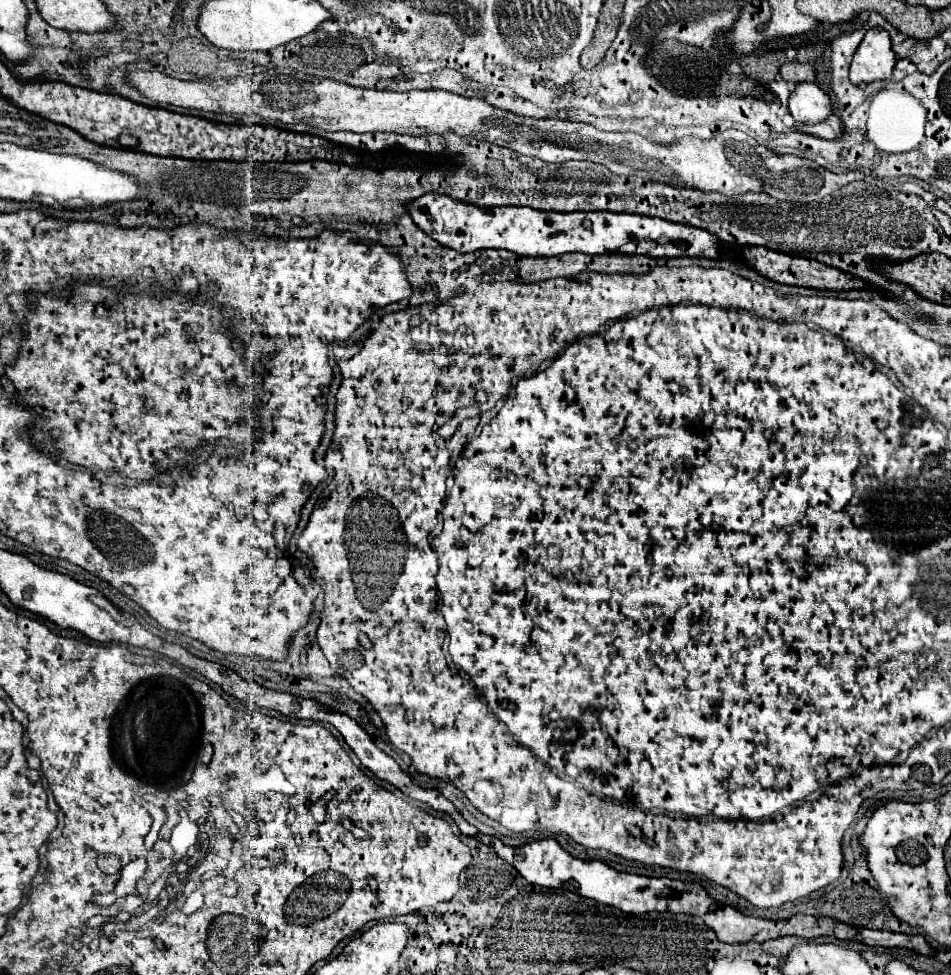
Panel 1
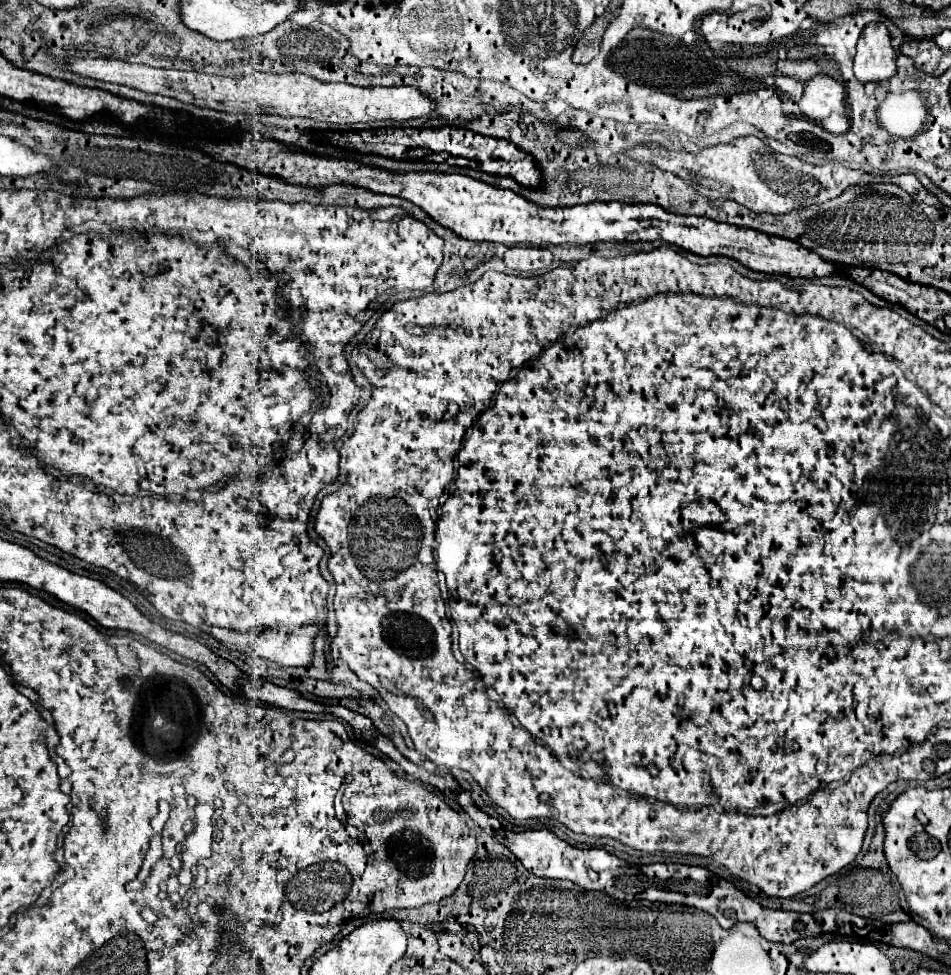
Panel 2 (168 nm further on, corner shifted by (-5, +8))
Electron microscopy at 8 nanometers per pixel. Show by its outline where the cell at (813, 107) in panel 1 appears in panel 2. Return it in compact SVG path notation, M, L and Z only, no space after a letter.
M816 75L806 81L804 95L800 99L802 115L814 121L826 119L830 113L846 113L844 105L844 85L828 75Z

